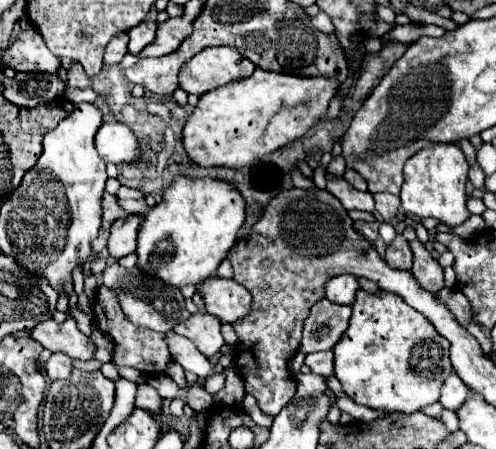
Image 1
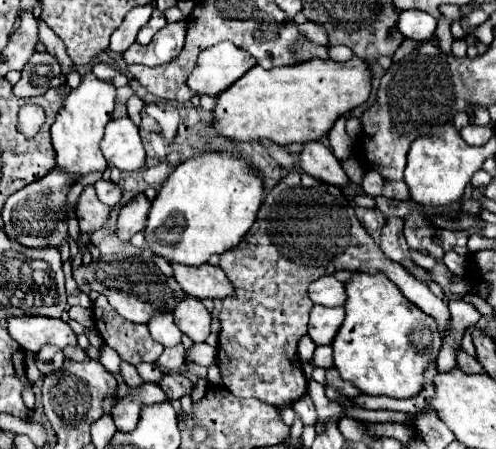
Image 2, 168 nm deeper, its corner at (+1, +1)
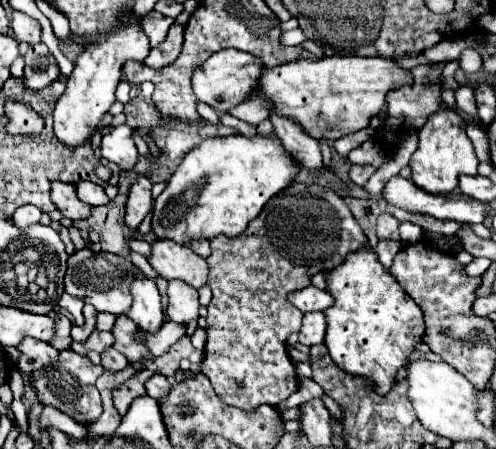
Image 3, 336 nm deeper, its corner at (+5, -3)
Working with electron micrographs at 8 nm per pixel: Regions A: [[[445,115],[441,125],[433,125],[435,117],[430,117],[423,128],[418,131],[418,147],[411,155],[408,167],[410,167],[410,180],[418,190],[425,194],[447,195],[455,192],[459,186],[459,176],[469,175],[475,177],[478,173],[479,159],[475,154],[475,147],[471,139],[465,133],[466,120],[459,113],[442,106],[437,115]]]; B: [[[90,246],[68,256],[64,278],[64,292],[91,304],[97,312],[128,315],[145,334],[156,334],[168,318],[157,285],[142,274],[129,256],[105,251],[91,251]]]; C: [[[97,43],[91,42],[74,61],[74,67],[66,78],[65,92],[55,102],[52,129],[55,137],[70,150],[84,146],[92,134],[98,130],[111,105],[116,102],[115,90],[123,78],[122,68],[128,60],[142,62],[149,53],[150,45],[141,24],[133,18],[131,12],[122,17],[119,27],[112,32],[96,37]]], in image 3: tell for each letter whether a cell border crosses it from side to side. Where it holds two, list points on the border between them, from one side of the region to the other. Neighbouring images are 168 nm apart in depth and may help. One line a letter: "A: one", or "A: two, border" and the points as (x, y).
A: one
B: two, border (142, 275), (136, 277), (131, 283), (132, 302), (127, 310), (127, 314)
C: one

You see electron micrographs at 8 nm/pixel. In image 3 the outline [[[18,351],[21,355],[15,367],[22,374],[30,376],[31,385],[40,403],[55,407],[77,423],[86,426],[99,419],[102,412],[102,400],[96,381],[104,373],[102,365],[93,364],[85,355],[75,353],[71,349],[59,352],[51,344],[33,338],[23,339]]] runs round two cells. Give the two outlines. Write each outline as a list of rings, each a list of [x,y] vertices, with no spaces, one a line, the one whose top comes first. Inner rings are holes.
[[[26,338],[18,347],[20,351],[19,360],[15,367],[19,369],[22,374],[32,374],[34,372],[52,365],[59,358],[59,351],[53,348],[49,343],[38,341],[38,339]]]
[[[66,349],[66,351],[59,352],[59,358],[55,363],[29,376],[40,403],[44,406],[55,407],[77,423],[89,426],[90,423],[99,419],[102,412],[102,400],[96,386],[97,378],[102,373],[104,373],[102,365],[95,365],[85,355]]]

